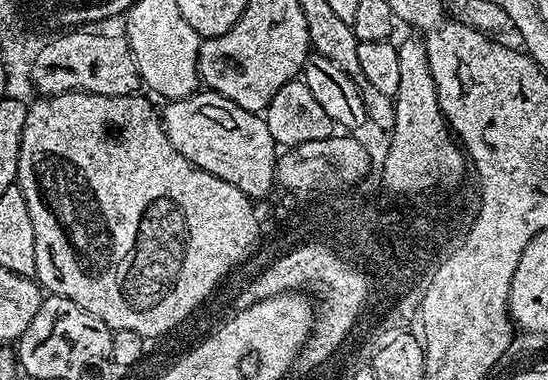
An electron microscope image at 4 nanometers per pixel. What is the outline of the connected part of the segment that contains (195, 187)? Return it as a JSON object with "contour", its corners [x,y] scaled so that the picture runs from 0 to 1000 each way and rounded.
{"contour":[[[119,239],[108,250],[64,258],[64,271],[57,268],[47,287],[29,474],[29,489],[44,508],[44,529],[51,529],[58,613],[66,613],[62,724],[75,763],[124,782],[124,792],[139,792],[146,813],[168,824],[168,834],[182,834],[182,845],[190,845],[190,855],[197,855],[206,874],[239,871],[261,889],[281,874],[301,871],[319,842],[332,839],[341,818],[359,821],[367,797],[389,771],[391,753],[462,655],[471,629],[471,566],[464,558],[465,537],[456,516],[431,497],[431,487],[401,476],[401,466],[350,434],[350,424],[336,416],[307,371],[290,295],[285,282],[281,292],[279,276],[265,255],[259,245],[197,255],[159,239]]]}

